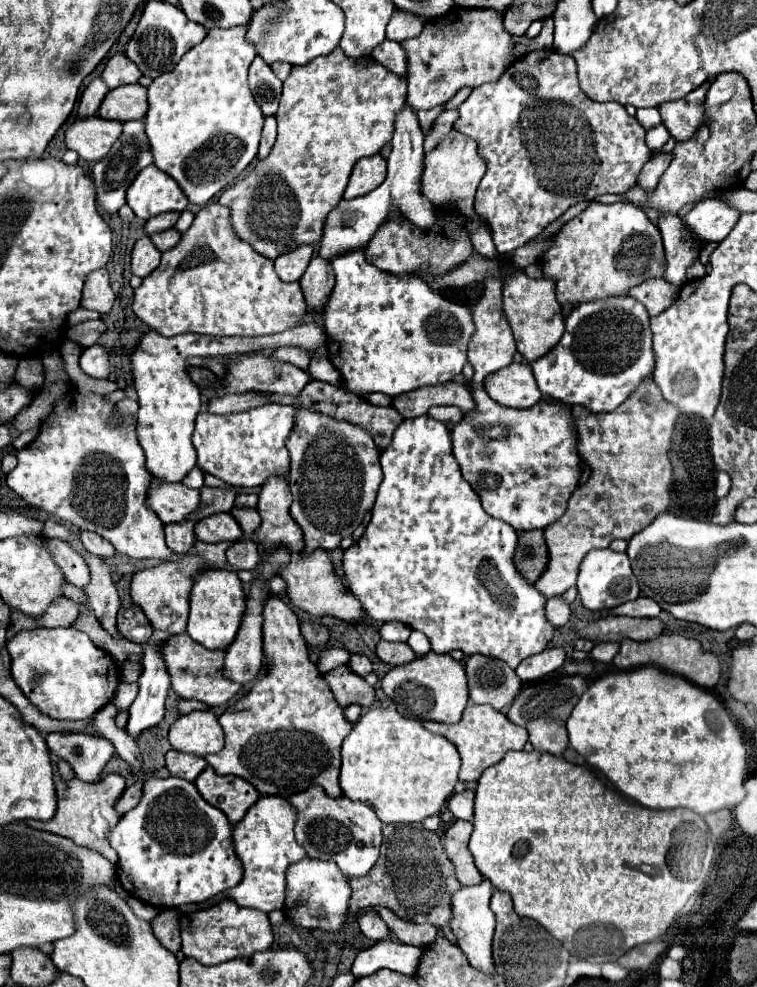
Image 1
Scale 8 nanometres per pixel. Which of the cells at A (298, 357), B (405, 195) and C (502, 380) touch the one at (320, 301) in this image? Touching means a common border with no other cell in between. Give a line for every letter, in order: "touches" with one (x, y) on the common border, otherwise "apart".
A: apart
B: touches (322, 257)
C: apart

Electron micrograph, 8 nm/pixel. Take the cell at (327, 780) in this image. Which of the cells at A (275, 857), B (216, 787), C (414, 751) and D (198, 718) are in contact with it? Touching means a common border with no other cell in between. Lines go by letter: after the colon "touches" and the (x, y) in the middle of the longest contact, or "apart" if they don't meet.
A: touches (275, 795)
B: touches (237, 777)
C: touches (340, 760)
D: touches (224, 739)

